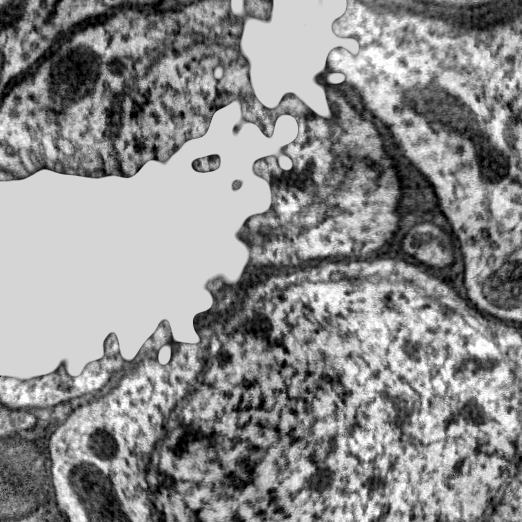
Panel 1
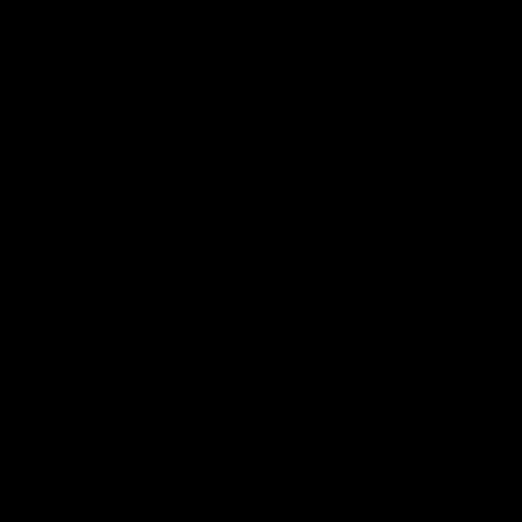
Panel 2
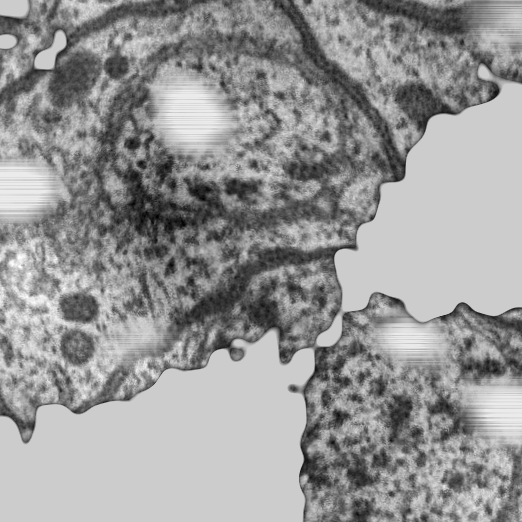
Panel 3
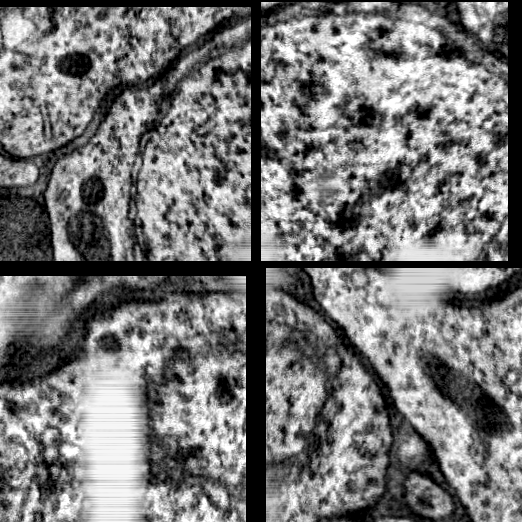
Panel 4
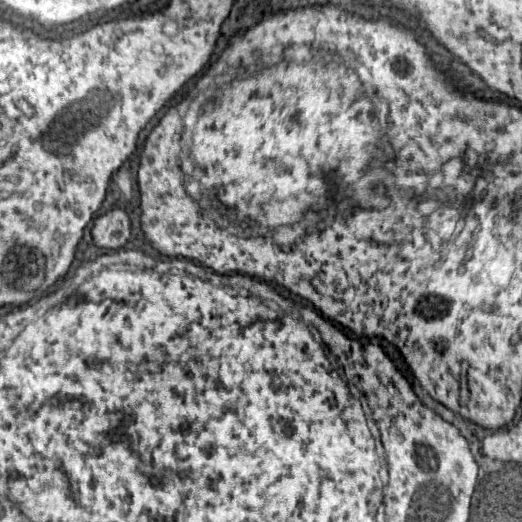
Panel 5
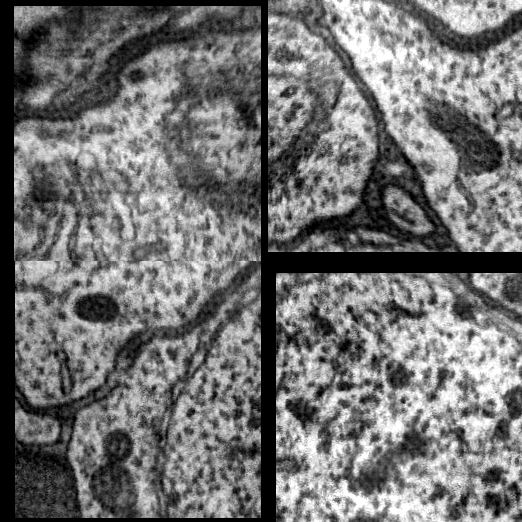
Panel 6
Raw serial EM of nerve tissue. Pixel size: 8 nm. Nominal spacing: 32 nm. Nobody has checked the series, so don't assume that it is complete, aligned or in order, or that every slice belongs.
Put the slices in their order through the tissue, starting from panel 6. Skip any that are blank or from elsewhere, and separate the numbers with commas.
6, 4, 5, 3, 1

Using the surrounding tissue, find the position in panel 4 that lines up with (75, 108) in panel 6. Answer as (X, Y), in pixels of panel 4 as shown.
(45, 376)

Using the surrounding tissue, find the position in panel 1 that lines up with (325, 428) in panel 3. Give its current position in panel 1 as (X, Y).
(342, 439)

